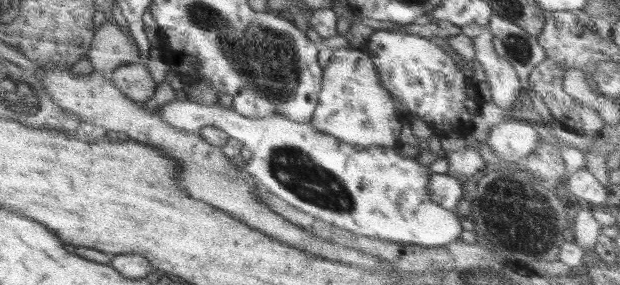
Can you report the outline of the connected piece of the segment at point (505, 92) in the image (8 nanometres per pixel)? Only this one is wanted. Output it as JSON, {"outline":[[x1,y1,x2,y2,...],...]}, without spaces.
{"outline":[[465,25,461,31,473,41,475,60,483,66,491,85,491,102,503,111,511,110,513,103,518,102,519,91,523,86,513,67,494,51,492,33,487,26,479,25]]}

